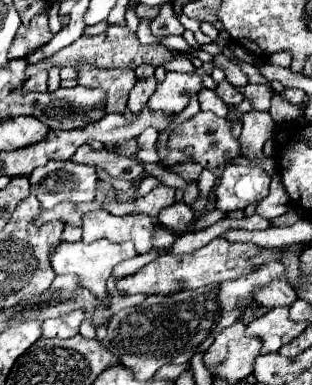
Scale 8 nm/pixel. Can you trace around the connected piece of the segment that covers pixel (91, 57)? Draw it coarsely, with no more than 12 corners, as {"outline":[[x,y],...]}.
{"outline":[[128,27],[76,39],[50,61],[26,65],[22,81],[50,67],[82,61],[106,69],[158,67],[174,55],[140,45]]}

